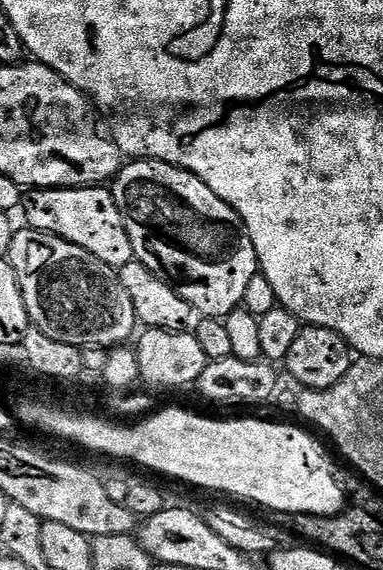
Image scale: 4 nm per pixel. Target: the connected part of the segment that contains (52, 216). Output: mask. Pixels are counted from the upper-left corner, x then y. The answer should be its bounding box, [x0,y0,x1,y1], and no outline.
[26,187,134,270]

